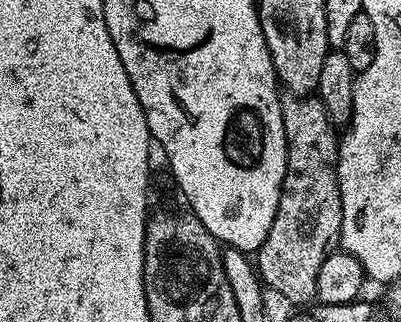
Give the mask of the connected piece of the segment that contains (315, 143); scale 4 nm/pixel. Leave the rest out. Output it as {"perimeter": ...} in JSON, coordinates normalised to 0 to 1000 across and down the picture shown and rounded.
{"perimeter":[[[788,298],[701,301],[698,345],[713,422],[713,534],[703,559],[683,696],[673,696],[663,745],[648,773],[636,780],[633,826],[648,854],[651,879],[673,882],[736,944],[768,935],[776,941],[788,919],[793,845],[803,835],[803,807],[813,807],[818,789],[840,786],[853,720],[853,609],[838,531],[848,494],[843,404],[830,391],[815,335]]]}

